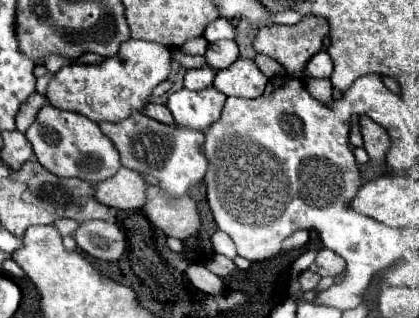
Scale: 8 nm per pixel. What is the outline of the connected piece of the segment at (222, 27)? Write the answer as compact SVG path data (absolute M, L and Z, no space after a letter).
M218 18L218 20L208 24L208 28L204 30L204 38L208 42L216 42L216 40L222 40L222 38L234 38L234 26L232 26L232 22Z

